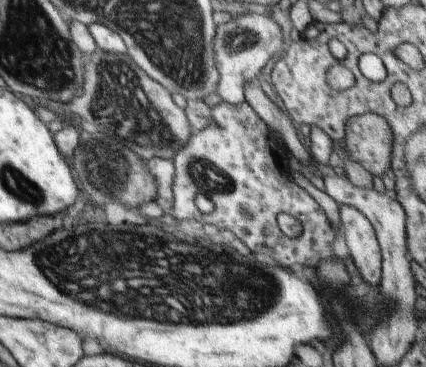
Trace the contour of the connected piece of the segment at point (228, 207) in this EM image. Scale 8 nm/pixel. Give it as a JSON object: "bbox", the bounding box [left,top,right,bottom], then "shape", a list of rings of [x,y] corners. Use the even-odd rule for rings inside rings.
{"bbox":[171,101,337,271],"shape":[[[246,101],[239,105],[221,102],[210,110],[208,126],[191,131],[188,142],[171,159],[175,168],[171,215],[178,221],[195,218],[220,230],[229,229],[251,253],[269,255],[283,268],[292,271],[316,269],[321,260],[337,258],[333,251],[337,231],[329,222],[329,213],[321,208],[321,201],[297,185],[289,148]],[[197,194],[205,194],[213,200],[213,213],[199,211],[195,205]],[[245,212],[254,217],[249,219]],[[279,213],[288,213],[301,222],[303,232],[299,237],[289,238],[281,232],[276,220]]]}

